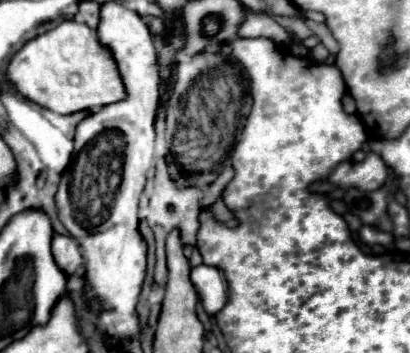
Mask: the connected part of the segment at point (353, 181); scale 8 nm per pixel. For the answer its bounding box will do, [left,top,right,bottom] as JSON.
[329,152,387,192]

